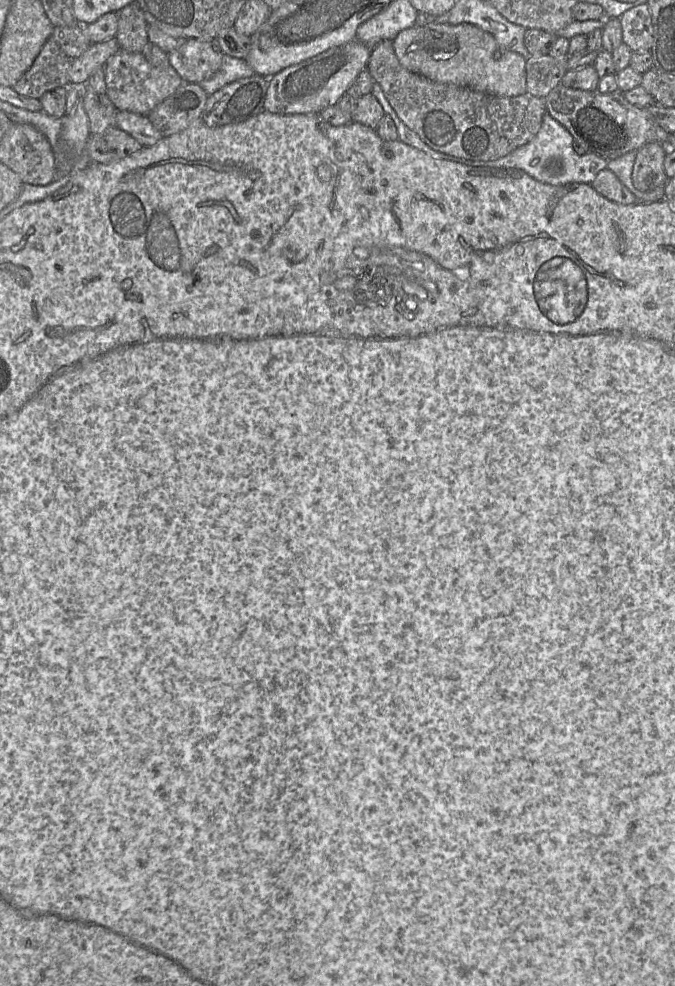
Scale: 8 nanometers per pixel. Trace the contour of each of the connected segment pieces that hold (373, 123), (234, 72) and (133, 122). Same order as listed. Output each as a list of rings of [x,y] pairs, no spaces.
[[[345,94],[338,100],[336,106],[347,113],[352,122],[360,123],[374,130],[385,114],[381,104],[372,94],[361,97]]]
[[[224,54],[222,65],[219,70],[212,77],[199,82],[198,84],[208,95],[211,95],[228,83],[241,78],[251,77],[254,74],[254,70],[249,66],[245,59],[235,58]]]
[[[117,111],[115,119],[116,127],[130,134],[142,146],[152,146],[164,138],[145,115]]]

